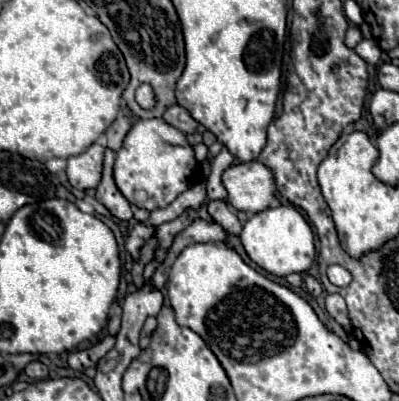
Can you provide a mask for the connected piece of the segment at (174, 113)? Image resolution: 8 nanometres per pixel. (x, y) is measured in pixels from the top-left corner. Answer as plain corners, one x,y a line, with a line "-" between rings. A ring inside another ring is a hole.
179,104
167,108
165,114
163,114
163,120
165,120
167,124
175,126
177,130
185,132
185,134
193,134
195,128
197,128
197,122
195,122
195,120
189,116
189,112
187,112
185,108
181,108

